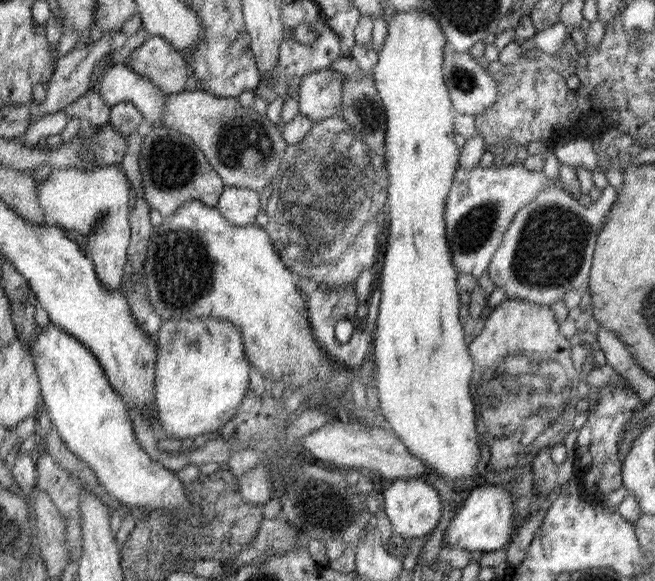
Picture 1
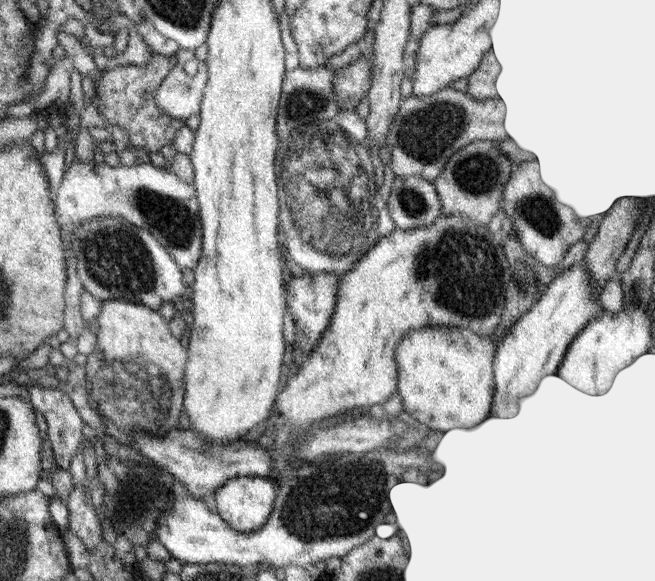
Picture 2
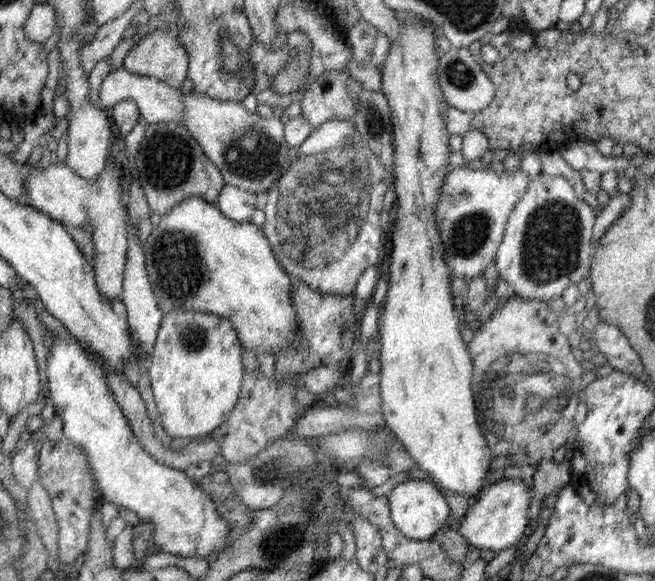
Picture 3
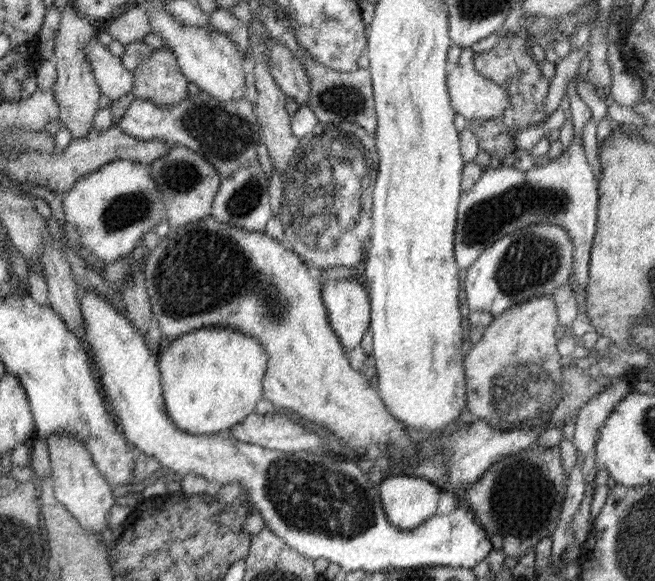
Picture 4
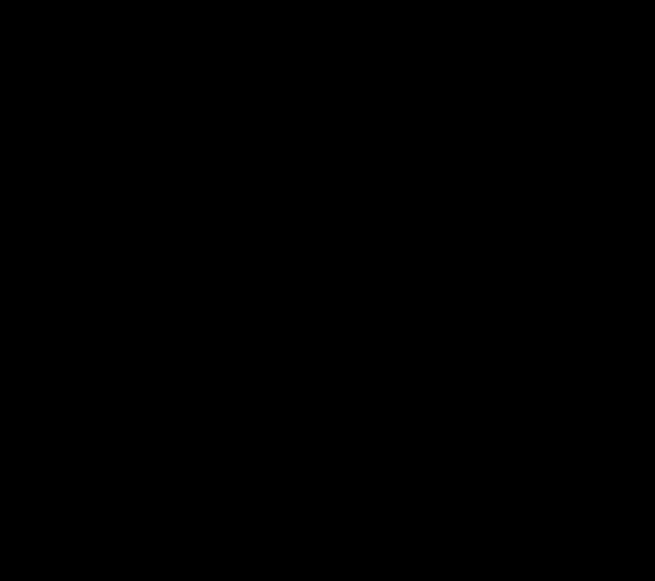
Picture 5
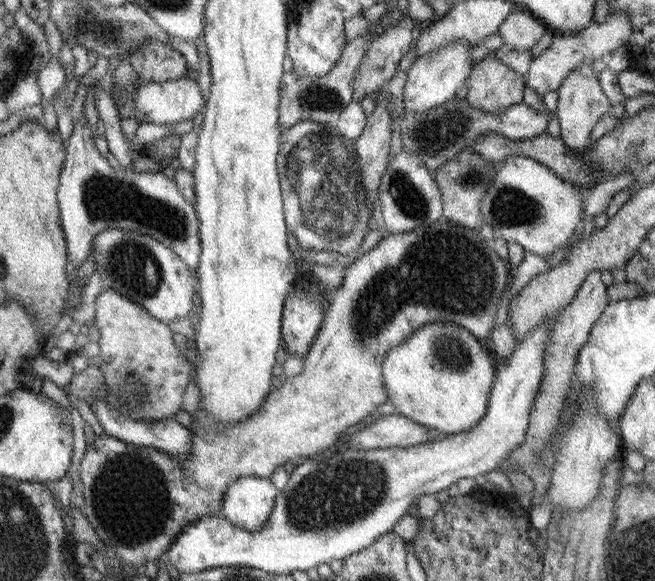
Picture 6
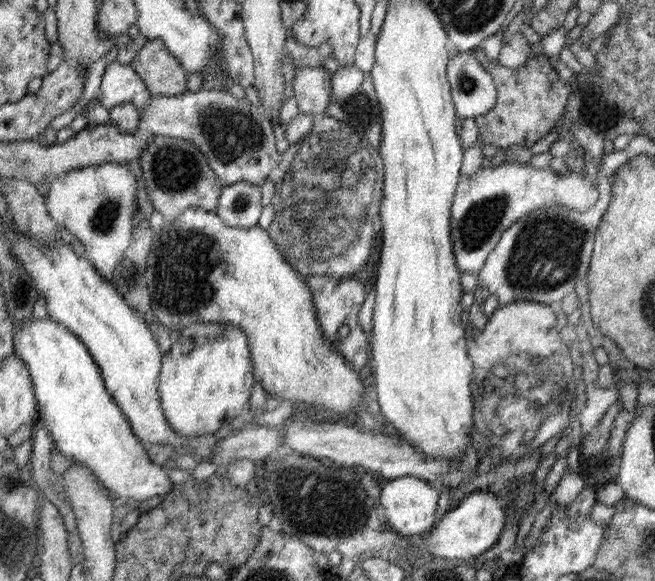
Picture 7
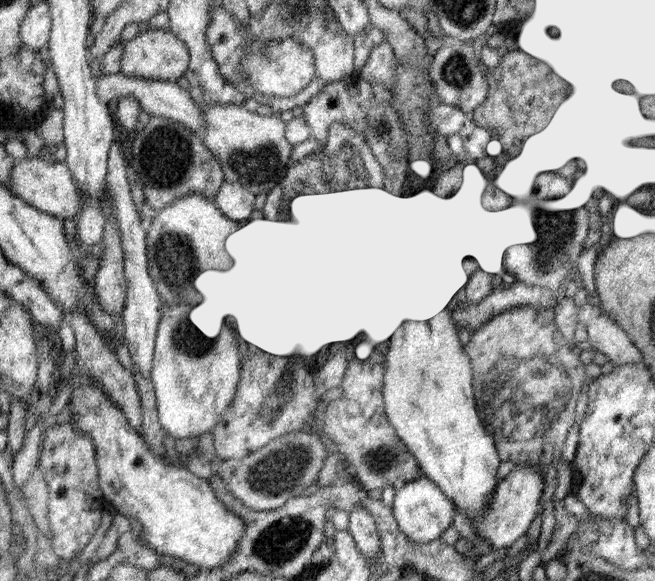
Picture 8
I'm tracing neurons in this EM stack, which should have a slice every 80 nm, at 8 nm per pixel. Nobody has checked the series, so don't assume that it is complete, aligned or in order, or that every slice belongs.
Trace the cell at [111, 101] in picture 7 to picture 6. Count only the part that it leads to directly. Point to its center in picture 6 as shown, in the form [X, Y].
[567, 52]

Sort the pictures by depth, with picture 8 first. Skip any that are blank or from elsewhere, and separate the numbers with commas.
8, 3, 1, 7, 2, 4, 6

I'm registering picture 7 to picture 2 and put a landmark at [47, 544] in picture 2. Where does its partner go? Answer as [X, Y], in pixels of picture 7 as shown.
[607, 544]

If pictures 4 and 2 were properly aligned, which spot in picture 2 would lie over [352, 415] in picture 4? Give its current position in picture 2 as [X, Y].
[302, 415]

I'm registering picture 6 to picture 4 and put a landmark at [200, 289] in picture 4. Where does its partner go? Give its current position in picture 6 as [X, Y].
[454, 289]

